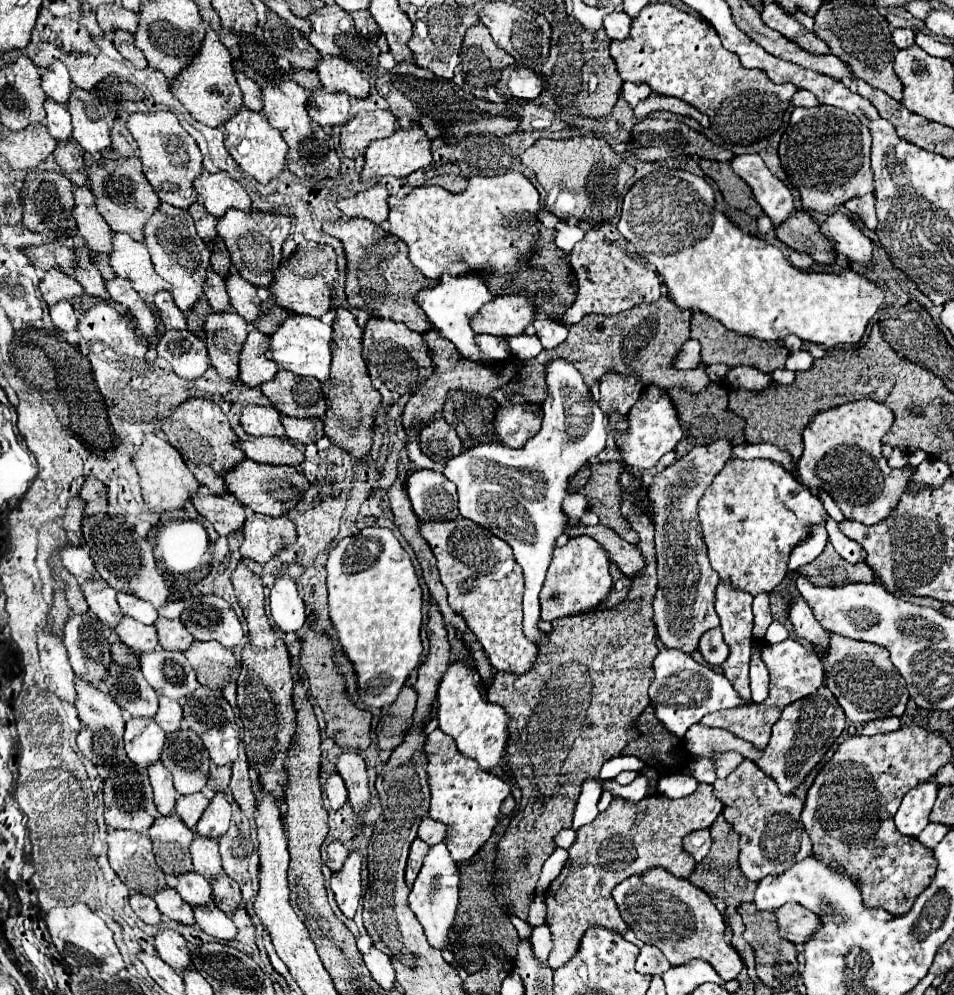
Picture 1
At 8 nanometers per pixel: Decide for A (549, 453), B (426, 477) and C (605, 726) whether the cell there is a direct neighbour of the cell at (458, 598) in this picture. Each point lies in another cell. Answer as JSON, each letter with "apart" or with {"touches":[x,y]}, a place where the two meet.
{"A":{"touches":[518,565]},"B":{"touches":[440,520]},"C":{"touches":[526,672]}}

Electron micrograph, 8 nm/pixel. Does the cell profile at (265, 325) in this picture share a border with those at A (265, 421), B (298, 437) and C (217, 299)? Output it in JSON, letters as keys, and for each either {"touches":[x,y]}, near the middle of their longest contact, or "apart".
{"A":"apart","B":"apart","C":"apart"}

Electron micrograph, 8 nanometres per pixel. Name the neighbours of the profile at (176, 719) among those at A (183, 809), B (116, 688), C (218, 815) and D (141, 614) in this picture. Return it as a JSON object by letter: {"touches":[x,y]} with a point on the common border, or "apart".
{"A":"apart","B":{"touches":[157,706]},"C":"apart","D":"apart"}

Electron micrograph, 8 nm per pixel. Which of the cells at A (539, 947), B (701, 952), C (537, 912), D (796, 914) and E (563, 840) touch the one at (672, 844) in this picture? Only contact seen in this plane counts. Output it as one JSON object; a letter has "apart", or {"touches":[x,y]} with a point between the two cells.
{"A":{"touches":[552,943]},"B":{"touches":[633,875]},"C":{"touches":[546,908]},"D":"apart","E":{"touches":[573,841]}}

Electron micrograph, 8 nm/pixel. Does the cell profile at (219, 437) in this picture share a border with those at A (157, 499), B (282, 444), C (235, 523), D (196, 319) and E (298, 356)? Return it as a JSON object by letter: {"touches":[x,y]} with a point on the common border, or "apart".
{"A":{"touches":[184,462]},"B":{"touches":[241,449]},"C":{"touches":[218,493]},"D":"apart","E":"apart"}

